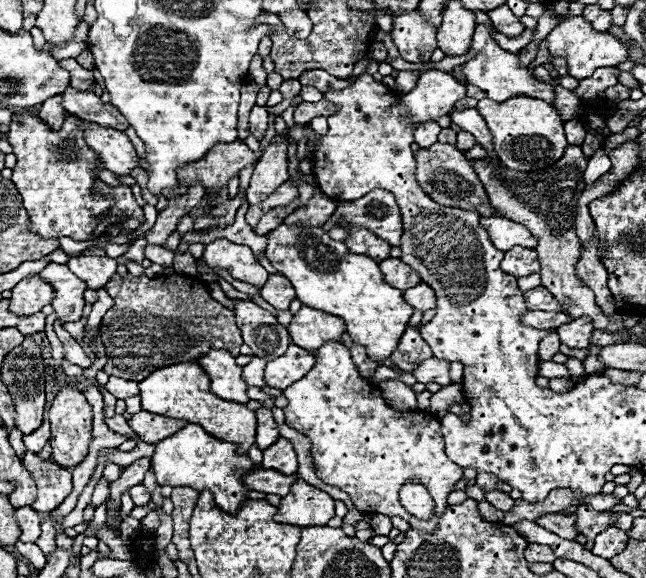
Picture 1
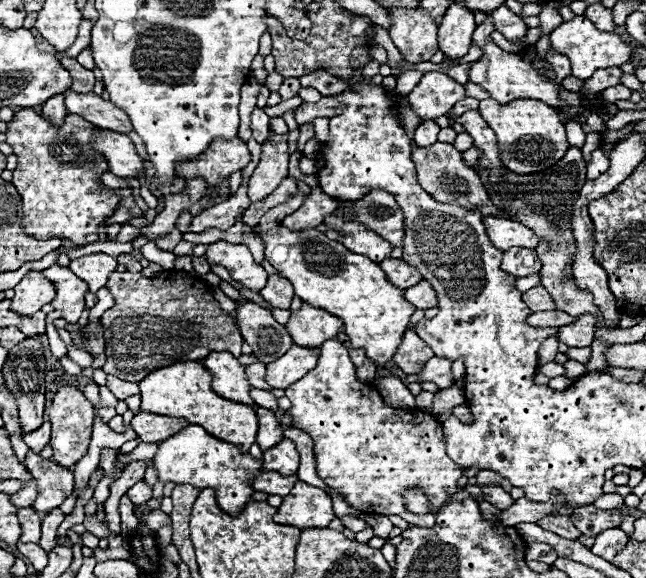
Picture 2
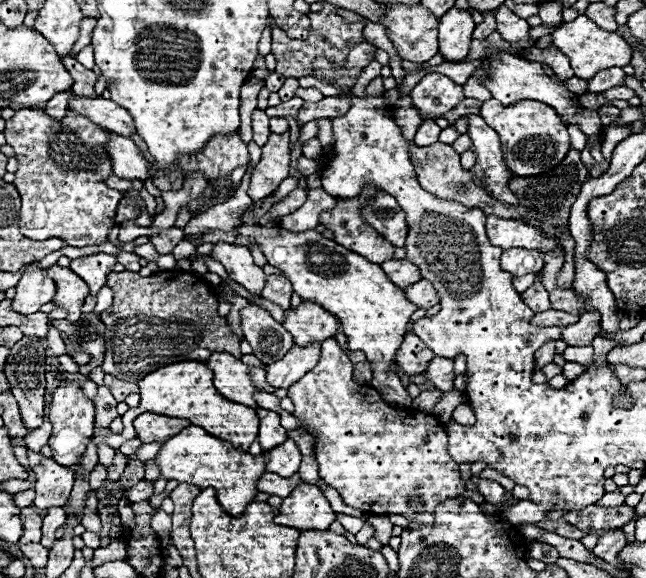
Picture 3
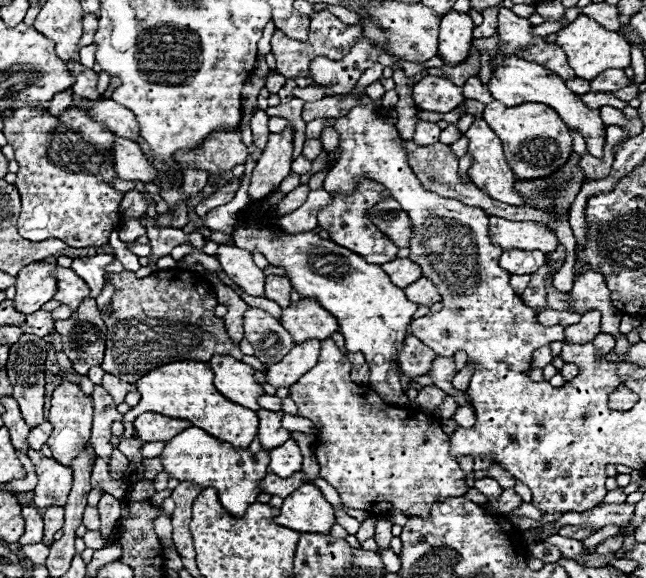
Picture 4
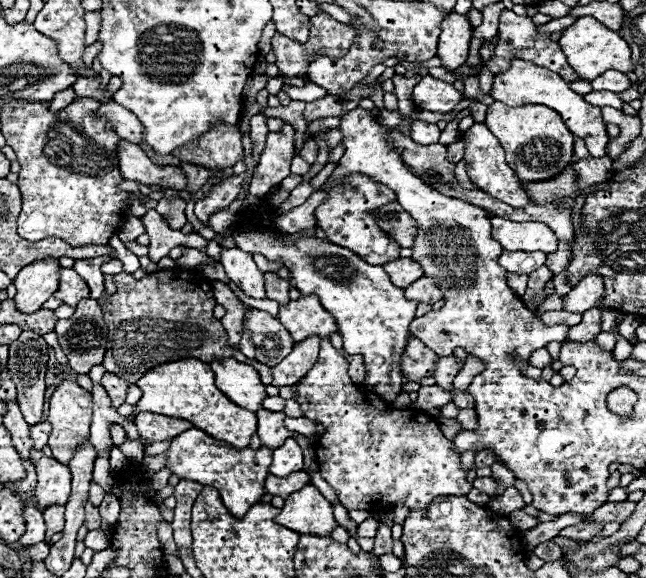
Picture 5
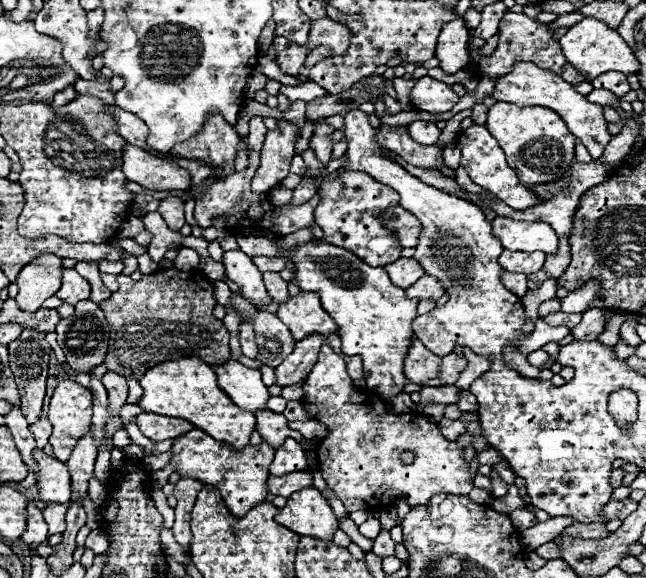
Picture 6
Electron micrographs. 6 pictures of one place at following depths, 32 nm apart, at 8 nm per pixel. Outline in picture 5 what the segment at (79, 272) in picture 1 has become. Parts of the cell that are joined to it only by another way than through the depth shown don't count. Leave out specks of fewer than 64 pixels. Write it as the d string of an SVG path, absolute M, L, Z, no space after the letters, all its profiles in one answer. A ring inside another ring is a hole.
M98 256L98 258L88 258L88 260L76 260L74 262L74 270L78 272L78 276L82 276L86 280L86 284L90 286L90 298L98 300L104 294L104 274L102 274L102 264L110 262L110 256Z

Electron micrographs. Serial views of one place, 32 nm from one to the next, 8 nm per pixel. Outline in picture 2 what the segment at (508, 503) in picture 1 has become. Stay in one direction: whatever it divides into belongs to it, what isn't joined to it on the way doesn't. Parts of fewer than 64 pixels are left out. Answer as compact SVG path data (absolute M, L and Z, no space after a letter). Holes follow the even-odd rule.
M498 484L482 486L482 492L484 492L484 500L490 502L492 506L496 506L498 510L508 510L514 504L514 500L510 498L510 494L504 492Z

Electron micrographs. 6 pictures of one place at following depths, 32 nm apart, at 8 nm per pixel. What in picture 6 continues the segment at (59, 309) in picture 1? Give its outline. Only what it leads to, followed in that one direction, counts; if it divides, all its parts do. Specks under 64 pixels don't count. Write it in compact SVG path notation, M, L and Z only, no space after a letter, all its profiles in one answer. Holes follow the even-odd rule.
M64 268L62 270L62 286L54 296L60 298L62 302L68 302L74 306L76 302L86 300L90 296L90 284L74 268Z

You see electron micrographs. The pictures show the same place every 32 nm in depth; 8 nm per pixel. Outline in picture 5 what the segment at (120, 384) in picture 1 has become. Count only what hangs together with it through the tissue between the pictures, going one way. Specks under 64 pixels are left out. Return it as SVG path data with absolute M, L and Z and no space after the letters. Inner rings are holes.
M106 372L106 374L102 376L102 386L104 386L106 392L110 394L114 408L118 408L120 404L124 404L126 392L128 392L128 382L124 382L122 378L118 378L116 374L108 374L108 372Z

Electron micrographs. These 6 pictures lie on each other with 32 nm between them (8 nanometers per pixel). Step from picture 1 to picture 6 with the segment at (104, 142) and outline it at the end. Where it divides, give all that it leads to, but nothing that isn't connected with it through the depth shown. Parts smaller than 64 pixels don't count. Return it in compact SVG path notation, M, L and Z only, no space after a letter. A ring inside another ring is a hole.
M124 144L122 150L122 172L126 180L138 182L150 190L188 190L190 176L184 168L172 162L164 162L150 156L146 150L132 144Z

